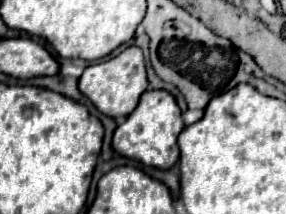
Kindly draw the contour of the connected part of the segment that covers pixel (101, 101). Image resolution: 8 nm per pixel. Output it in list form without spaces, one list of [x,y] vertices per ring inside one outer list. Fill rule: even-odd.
[[[130,46],[124,52],[120,52],[114,58],[108,58],[100,64],[92,64],[84,70],[80,82],[80,92],[106,116],[114,120],[126,118],[138,104],[140,94],[146,90],[148,80],[146,80],[146,68],[144,68],[144,56],[138,46]]]

